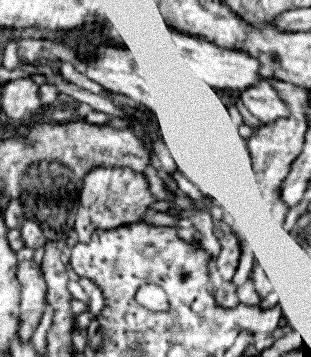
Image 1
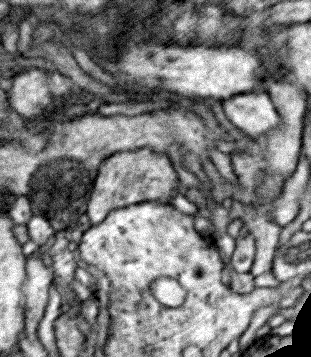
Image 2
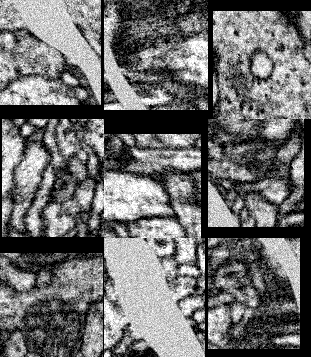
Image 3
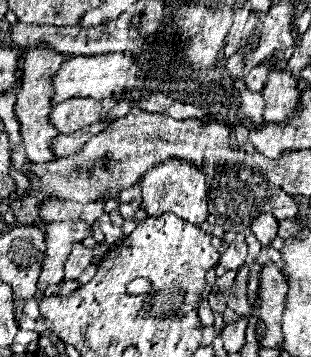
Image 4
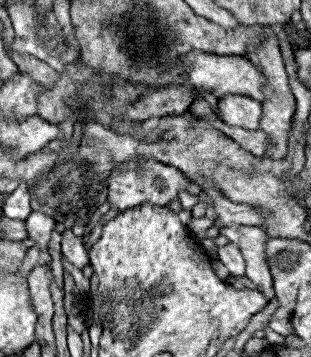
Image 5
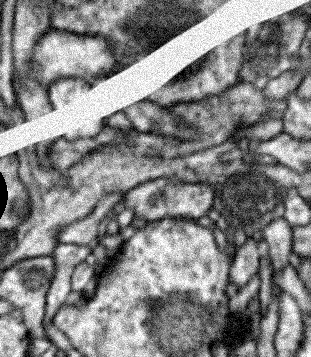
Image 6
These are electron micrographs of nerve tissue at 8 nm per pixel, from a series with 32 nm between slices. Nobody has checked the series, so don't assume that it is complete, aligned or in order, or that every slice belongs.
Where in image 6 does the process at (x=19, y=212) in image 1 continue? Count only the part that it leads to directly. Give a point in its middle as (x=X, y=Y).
(x=297, y=213)

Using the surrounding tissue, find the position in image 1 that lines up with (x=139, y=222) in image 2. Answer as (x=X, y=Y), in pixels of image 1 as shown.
(x=120, y=242)

